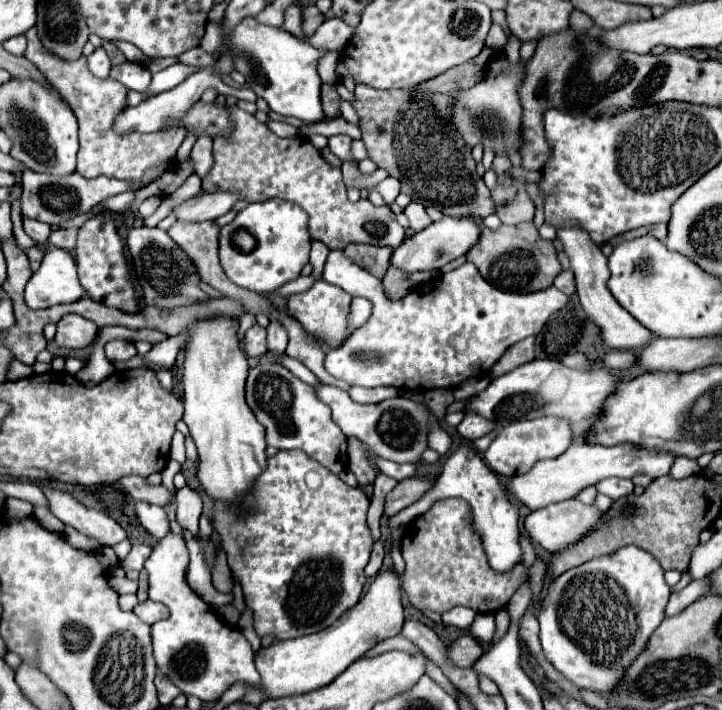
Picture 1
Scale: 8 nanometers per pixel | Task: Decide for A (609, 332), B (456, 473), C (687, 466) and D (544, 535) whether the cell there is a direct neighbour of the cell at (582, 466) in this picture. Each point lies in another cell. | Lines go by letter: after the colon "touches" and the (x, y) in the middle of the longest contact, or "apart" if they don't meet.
A: apart
B: touches (508, 496)
C: touches (672, 465)
D: touches (552, 503)

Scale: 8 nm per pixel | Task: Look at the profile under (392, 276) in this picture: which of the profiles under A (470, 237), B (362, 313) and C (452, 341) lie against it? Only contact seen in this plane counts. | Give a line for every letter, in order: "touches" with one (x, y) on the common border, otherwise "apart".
A: touches (399, 269)
B: apart
C: touches (388, 297)

